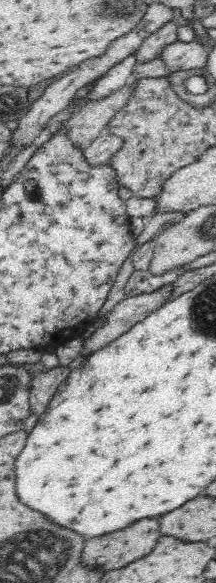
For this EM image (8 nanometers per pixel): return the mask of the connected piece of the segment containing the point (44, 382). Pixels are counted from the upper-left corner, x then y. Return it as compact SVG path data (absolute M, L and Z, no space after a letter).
M58 366L51 370L36 373L32 376L30 386L30 409L32 413L42 414L56 390L70 374L73 368Z

